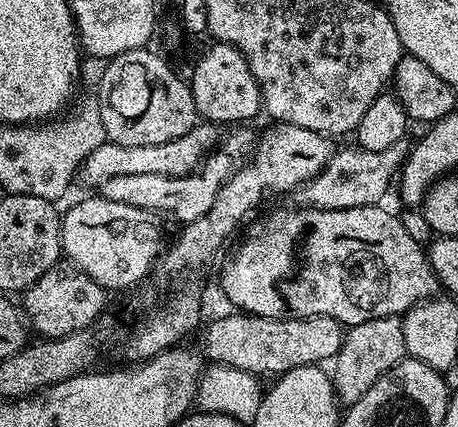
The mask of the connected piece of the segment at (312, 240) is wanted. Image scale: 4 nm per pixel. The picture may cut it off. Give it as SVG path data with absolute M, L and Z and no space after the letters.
M379 204L369 206L353 206L345 210L325 210L314 206L296 207L296 212L275 212L267 220L267 236L255 236L247 244L247 252L239 256L223 272L223 292L231 304L236 304L238 311L253 316L265 318L290 318L292 316L332 316L337 323L350 326L369 322L373 318L385 318L386 316L399 316L407 312L414 304L420 304L423 300L438 297L441 285L437 274L433 274L431 264L427 261L427 253L424 245L413 240L412 235L405 230L400 217L394 212L386 212Z

